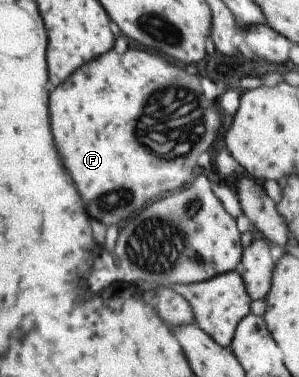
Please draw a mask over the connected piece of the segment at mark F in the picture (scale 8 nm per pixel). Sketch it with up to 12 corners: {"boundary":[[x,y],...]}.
{"boundary":[[108,51],[52,93],[92,217],[192,181],[222,129],[200,77]]}

